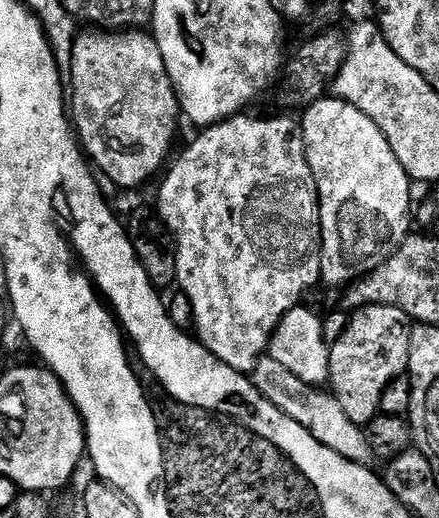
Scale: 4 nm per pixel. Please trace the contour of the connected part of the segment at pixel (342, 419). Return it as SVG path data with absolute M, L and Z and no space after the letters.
M269 356L261 357L260 364L254 371L254 381L262 397L270 400L274 408L290 416L290 420L302 424L302 428L306 428L306 432L310 432L310 436L314 436L318 444L330 448L330 452L338 452L338 456L358 466L368 466L373 461L372 443L367 433L354 424L350 416L346 416L346 412L342 412L342 404L338 404L338 400L331 393L303 383L289 369L282 368L277 360Z

